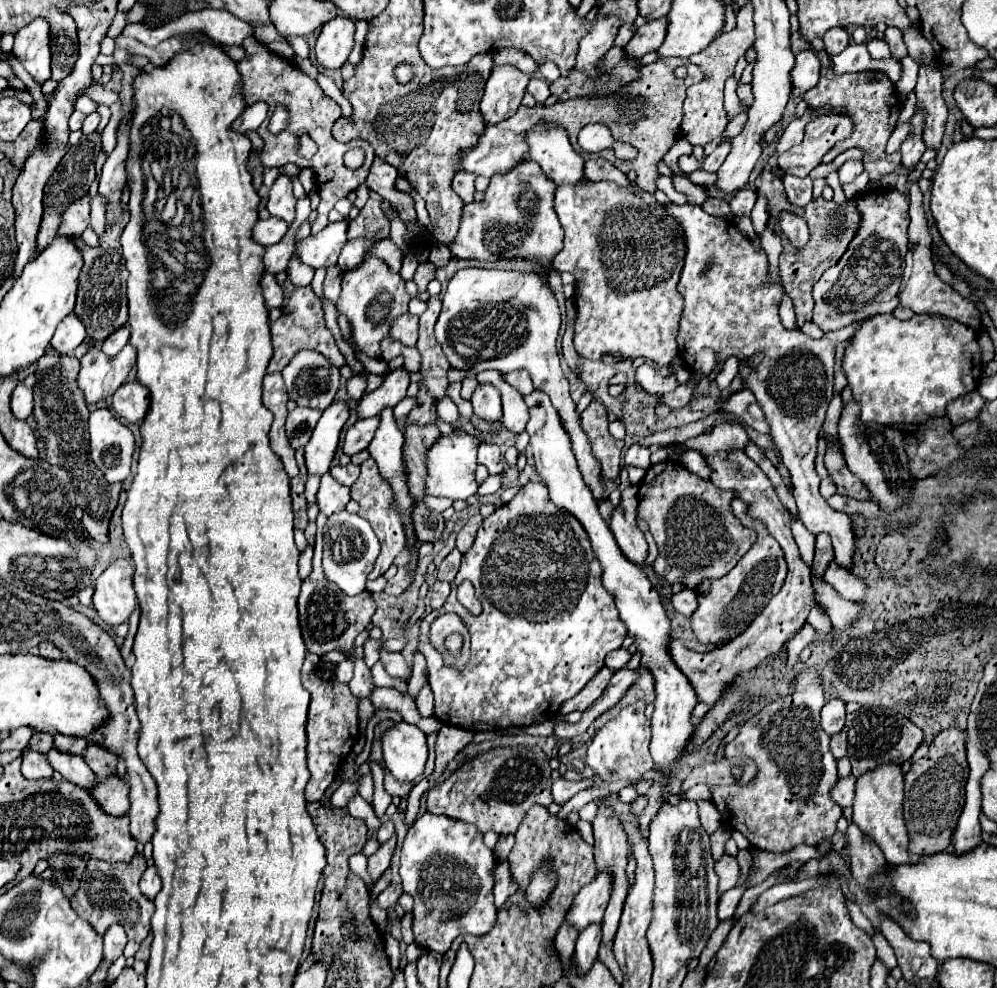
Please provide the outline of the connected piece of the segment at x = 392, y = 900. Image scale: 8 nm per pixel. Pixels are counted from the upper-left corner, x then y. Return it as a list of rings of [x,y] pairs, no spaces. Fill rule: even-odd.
[[[392,884],[392,886],[388,886],[388,888],[376,898],[376,904],[378,904],[382,910],[388,910],[388,908],[392,908],[392,906],[398,902],[400,894],[402,894],[402,888]]]

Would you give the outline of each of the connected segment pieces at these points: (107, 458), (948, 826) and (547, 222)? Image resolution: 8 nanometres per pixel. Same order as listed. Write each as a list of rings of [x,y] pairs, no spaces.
[[[96,408],[90,412],[90,458],[102,470],[108,482],[122,482],[130,474],[134,436],[132,432],[108,410]]]
[[[958,728],[942,730],[930,744],[924,758],[912,764],[904,776],[904,820],[910,832],[912,854],[938,854],[950,846],[950,836],[964,808],[964,786],[968,780],[966,738]]]
[[[532,160],[520,162],[508,174],[494,174],[484,200],[464,206],[460,232],[450,246],[452,256],[478,258],[482,262],[496,262],[500,256],[524,256],[548,266],[562,246],[562,226],[552,206],[554,190],[556,184]]]

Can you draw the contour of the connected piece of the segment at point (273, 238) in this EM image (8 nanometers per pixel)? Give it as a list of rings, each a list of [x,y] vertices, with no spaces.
[[[268,218],[268,220],[260,220],[256,226],[254,226],[254,240],[264,244],[264,246],[270,246],[270,244],[276,244],[288,230],[288,224],[282,220],[282,218]]]

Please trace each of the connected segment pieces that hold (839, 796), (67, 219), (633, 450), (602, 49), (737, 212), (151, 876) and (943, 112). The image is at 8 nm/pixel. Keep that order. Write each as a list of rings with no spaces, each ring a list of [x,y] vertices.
[[[848,776],[844,780],[838,780],[834,790],[832,790],[832,800],[840,804],[842,808],[852,806],[854,802],[854,786],[856,786],[856,776]]]
[[[84,196],[84,198],[72,202],[68,206],[68,210],[62,214],[62,224],[60,224],[58,234],[66,234],[66,236],[76,234],[78,236],[86,230],[88,220],[90,220],[90,202]]]
[[[630,446],[624,456],[624,466],[636,466],[636,468],[648,468],[650,466],[650,450],[644,446]]]
[[[602,18],[598,24],[592,26],[592,30],[580,40],[580,46],[578,46],[578,58],[576,58],[578,70],[584,70],[596,76],[598,60],[614,44],[618,26],[620,24],[616,18]]]
[[[742,188],[738,192],[734,192],[734,196],[730,198],[730,210],[734,216],[750,216],[754,204],[756,204],[756,192],[750,188]]]
[[[148,866],[148,868],[144,870],[142,878],[140,878],[140,890],[144,892],[146,898],[154,900],[154,896],[158,894],[160,888],[162,888],[162,886],[160,886],[160,878],[158,878],[158,874],[156,874],[156,868],[154,868],[154,866]]]
[[[920,66],[918,84],[916,84],[918,106],[926,108],[928,118],[924,126],[924,142],[926,146],[940,148],[944,124],[948,118],[948,108],[942,98],[942,72],[934,66]]]

